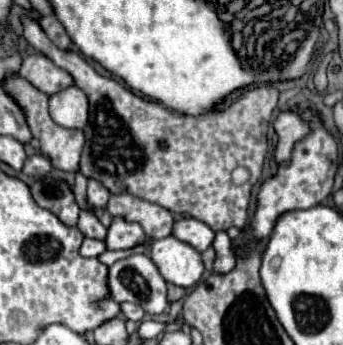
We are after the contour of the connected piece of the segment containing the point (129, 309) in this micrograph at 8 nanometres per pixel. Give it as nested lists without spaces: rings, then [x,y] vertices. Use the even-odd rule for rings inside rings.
[[[121,303],[121,313],[127,317],[127,319],[133,319],[133,321],[141,321],[141,317],[145,315],[143,309],[135,303]]]

